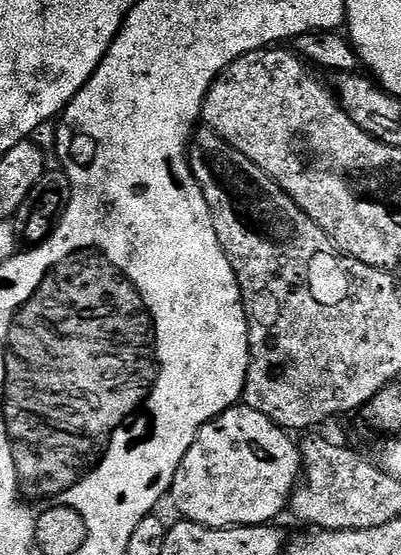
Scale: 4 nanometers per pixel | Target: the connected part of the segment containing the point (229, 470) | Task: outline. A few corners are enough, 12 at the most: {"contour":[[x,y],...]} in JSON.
{"contour":[[237,404],[172,481],[181,519],[267,527],[302,478],[293,435]]}

